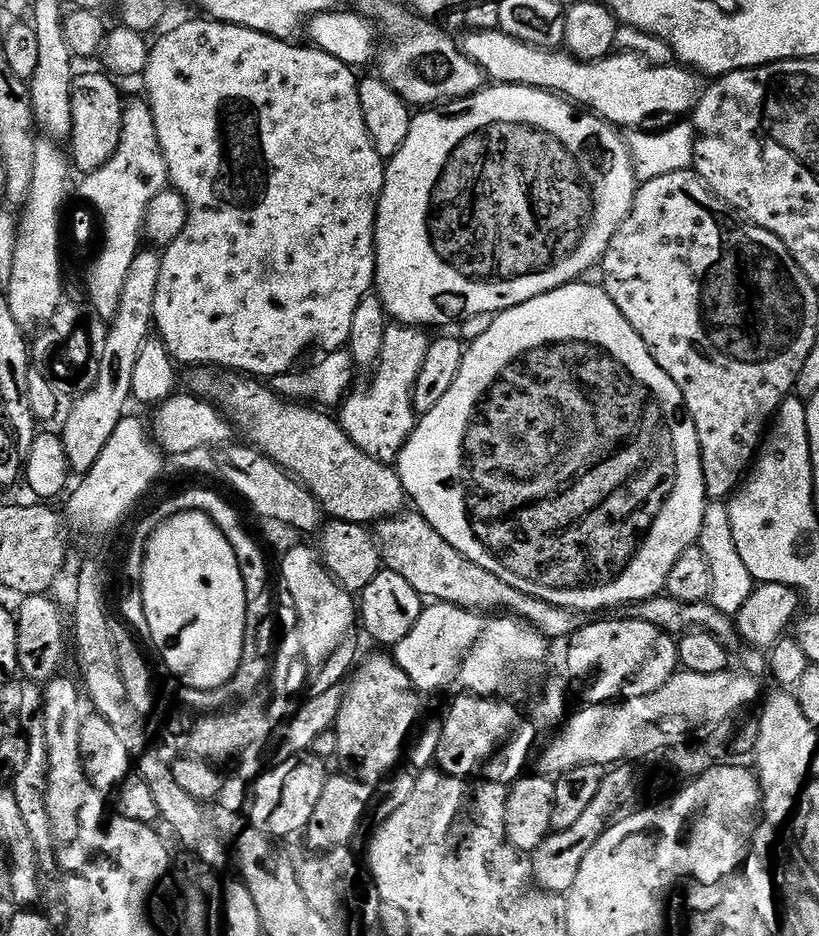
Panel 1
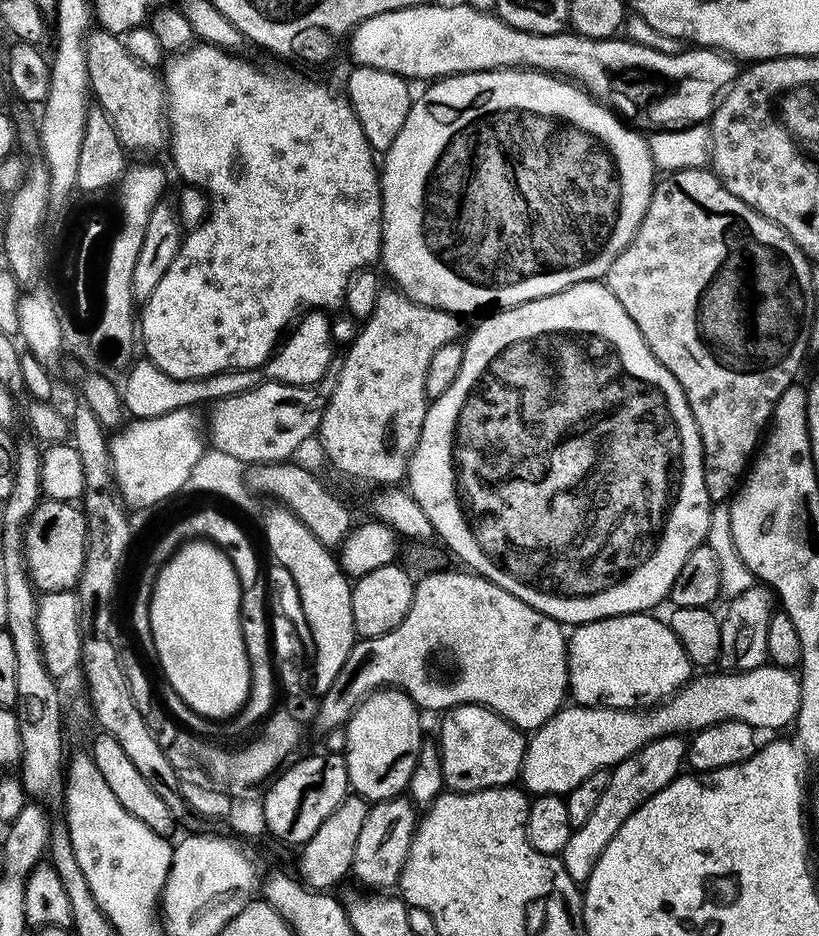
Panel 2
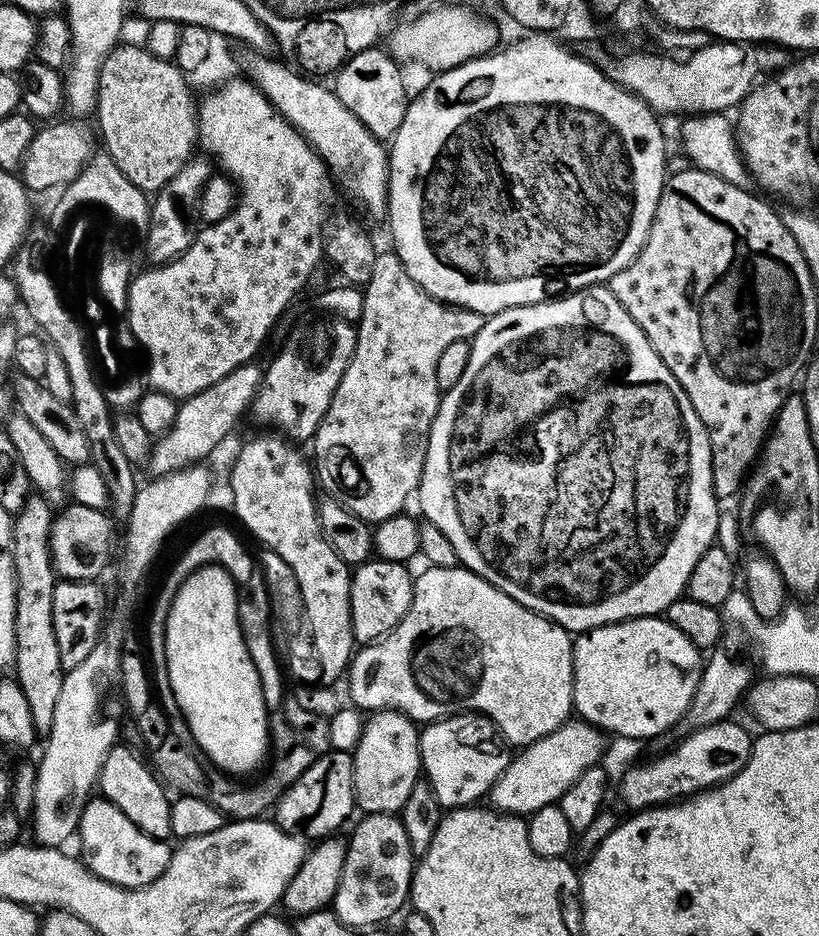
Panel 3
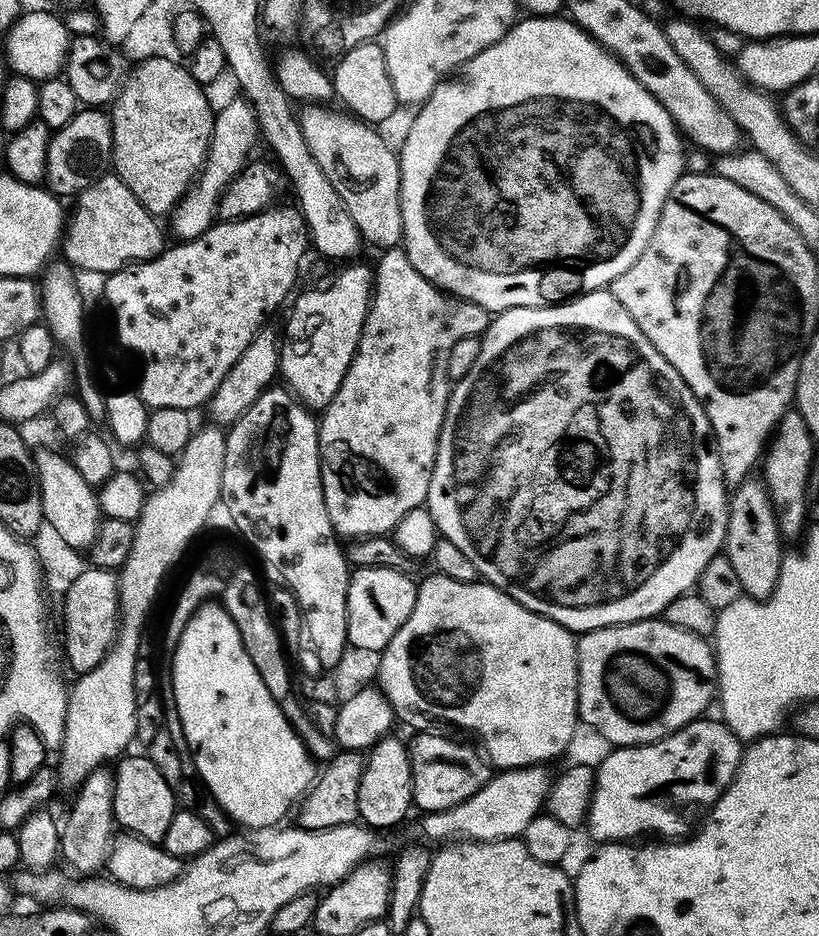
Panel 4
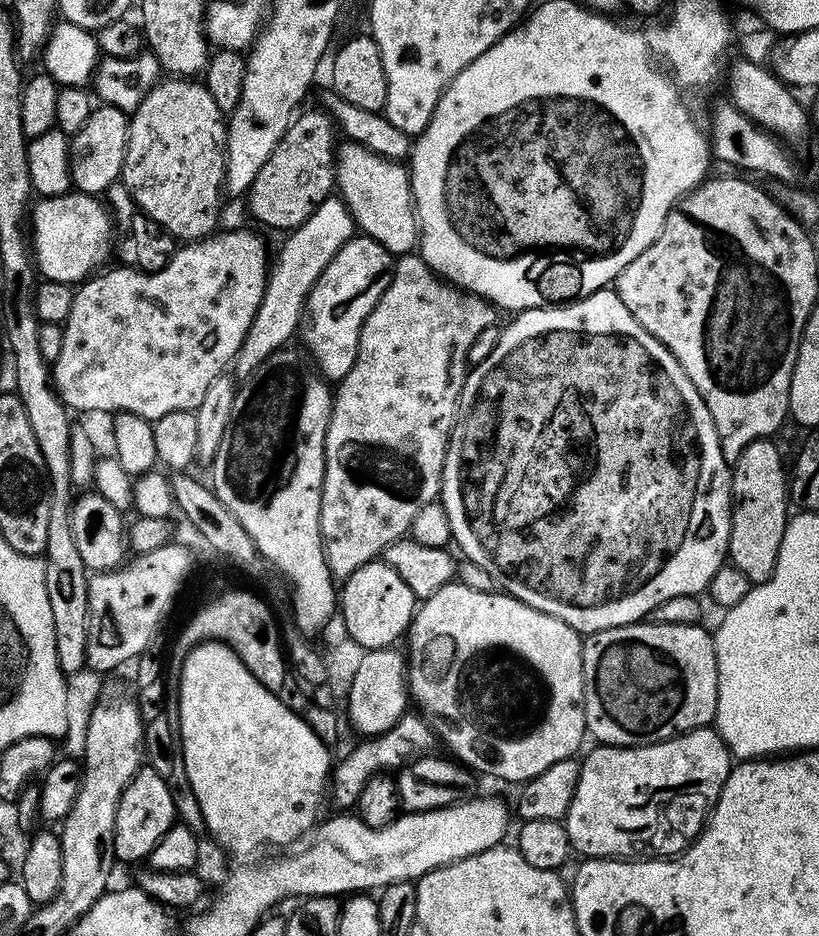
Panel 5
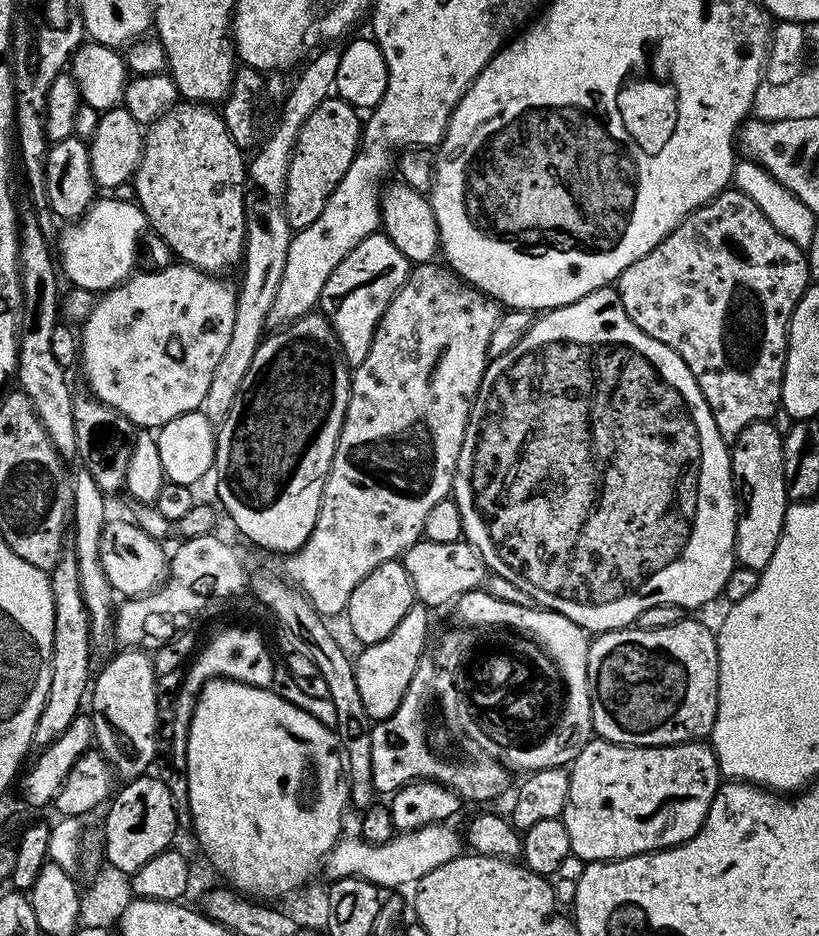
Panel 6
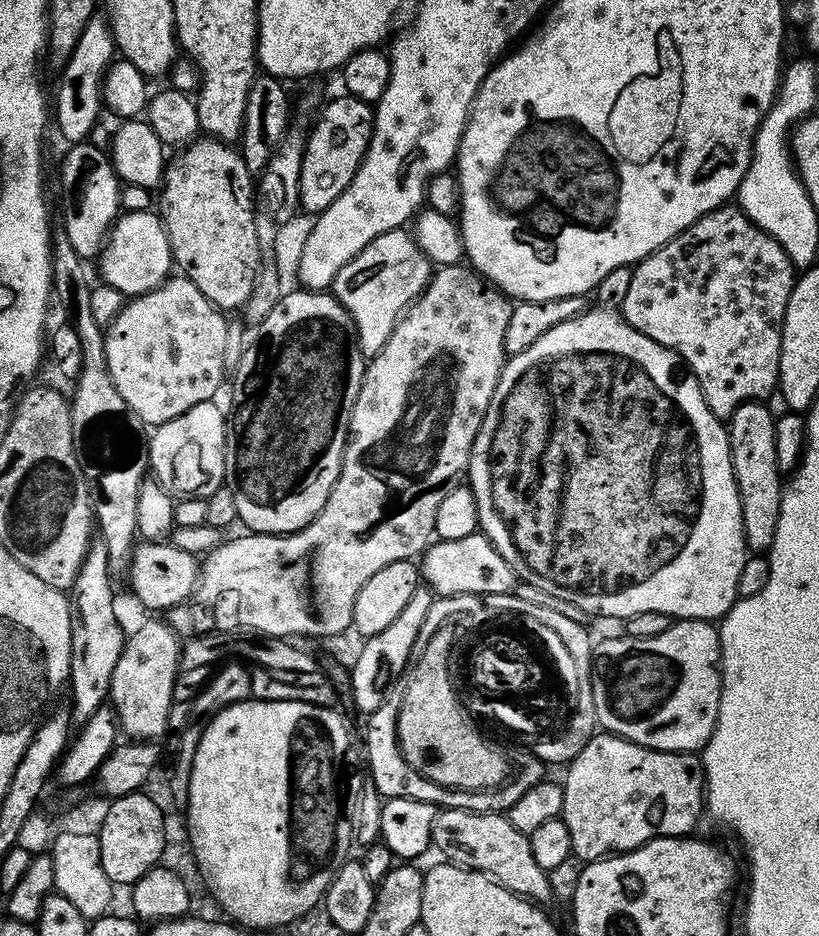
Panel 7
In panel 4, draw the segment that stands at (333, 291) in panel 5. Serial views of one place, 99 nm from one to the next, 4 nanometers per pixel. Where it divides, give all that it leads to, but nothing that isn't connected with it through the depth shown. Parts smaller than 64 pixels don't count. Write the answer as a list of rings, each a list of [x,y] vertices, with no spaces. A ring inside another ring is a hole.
[[[348,262],[341,272],[321,282],[317,288],[308,288],[296,301],[284,324],[280,340],[280,370],[293,396],[309,410],[323,410],[338,394],[346,370],[358,350],[362,326],[366,322],[368,306],[372,303],[374,272],[360,262]]]

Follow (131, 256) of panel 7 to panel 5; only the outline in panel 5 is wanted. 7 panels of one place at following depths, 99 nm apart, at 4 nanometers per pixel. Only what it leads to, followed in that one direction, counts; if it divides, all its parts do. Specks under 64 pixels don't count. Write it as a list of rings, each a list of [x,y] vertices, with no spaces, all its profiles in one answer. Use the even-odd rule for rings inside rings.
[[[69,190],[64,196],[45,196],[43,198],[37,199],[35,203],[31,205],[30,208],[30,247],[32,250],[33,257],[36,262],[36,266],[39,275],[43,277],[44,280],[53,280],[54,282],[62,282],[63,284],[69,286],[79,285],[81,282],[88,279],[89,276],[93,275],[101,267],[100,263],[107,258],[108,252],[113,251],[114,248],[114,220],[110,215],[109,209],[105,207],[103,203],[99,204],[97,197],[95,195],[89,194],[87,192],[78,192],[75,190]]]

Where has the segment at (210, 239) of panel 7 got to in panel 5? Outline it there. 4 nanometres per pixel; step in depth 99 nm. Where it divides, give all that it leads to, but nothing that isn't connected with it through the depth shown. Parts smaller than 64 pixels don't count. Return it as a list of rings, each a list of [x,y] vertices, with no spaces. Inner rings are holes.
[[[164,78],[159,84],[156,84],[146,94],[146,98],[142,98],[139,106],[130,114],[128,122],[128,145],[126,146],[126,154],[122,162],[122,170],[120,171],[120,180],[128,188],[129,194],[134,198],[137,209],[147,214],[148,219],[152,220],[159,226],[165,228],[171,236],[180,242],[199,242],[206,236],[211,236],[217,231],[216,223],[220,220],[220,190],[225,187],[225,168],[227,166],[227,130],[226,114],[218,106],[218,102],[214,102],[214,98],[208,93],[203,83],[197,82],[192,78]]]

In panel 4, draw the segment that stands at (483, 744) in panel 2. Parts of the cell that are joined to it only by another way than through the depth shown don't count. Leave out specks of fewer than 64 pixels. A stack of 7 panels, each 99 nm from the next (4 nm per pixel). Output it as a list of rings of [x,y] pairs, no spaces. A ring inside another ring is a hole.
[[[417,731],[413,735],[416,737],[408,744],[408,757],[412,767],[412,802],[417,809],[420,807],[421,813],[424,814],[450,810],[454,806],[466,802],[466,798],[478,794],[478,790],[482,790],[482,786],[486,786],[490,779],[489,761],[479,751],[476,753],[474,749],[467,748],[466,745],[459,744],[458,741],[451,740],[448,736],[439,736],[436,732],[428,731]]]

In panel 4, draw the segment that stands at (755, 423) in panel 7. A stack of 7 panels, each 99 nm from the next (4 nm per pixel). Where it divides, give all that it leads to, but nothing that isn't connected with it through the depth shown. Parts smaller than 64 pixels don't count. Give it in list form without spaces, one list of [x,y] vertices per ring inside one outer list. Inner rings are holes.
[[[749,478],[731,489],[728,501],[728,525],[724,535],[723,555],[730,558],[744,595],[751,600],[764,600],[778,586],[786,548],[780,545],[782,533],[776,511],[763,479]]]

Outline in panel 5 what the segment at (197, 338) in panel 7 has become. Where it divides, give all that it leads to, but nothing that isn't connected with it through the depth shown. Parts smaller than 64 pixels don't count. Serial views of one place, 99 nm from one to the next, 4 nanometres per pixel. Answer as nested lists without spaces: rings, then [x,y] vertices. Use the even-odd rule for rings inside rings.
[[[240,228],[237,232],[217,231],[211,236],[204,237],[199,242],[188,242],[177,247],[176,253],[162,270],[157,272],[142,272],[139,268],[127,266],[115,266],[109,272],[101,271],[93,274],[83,281],[73,291],[70,314],[64,319],[62,334],[62,350],[58,358],[51,361],[52,386],[60,396],[64,407],[76,412],[110,412],[109,414],[128,413],[138,415],[151,422],[162,418],[171,412],[191,412],[202,402],[210,382],[214,378],[225,375],[224,368],[233,363],[246,338],[246,330],[250,330],[250,322],[254,322],[254,314],[262,302],[262,294],[268,285],[268,273],[270,271],[270,252],[264,245],[264,240],[256,232],[247,232]]]

